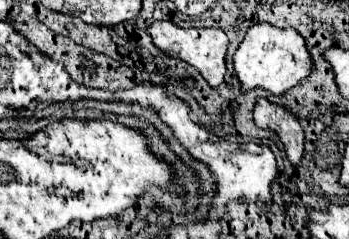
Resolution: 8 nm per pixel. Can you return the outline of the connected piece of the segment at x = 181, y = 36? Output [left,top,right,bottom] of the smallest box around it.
[148,21,228,87]

